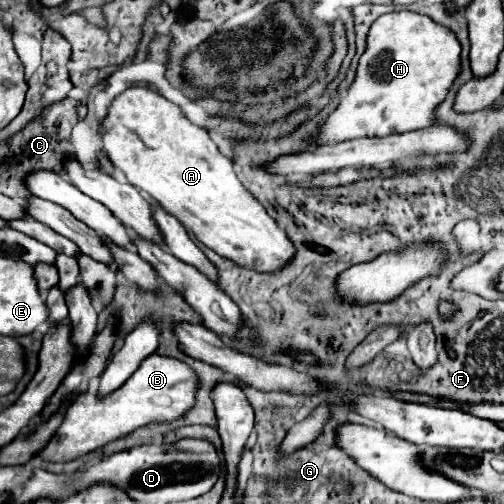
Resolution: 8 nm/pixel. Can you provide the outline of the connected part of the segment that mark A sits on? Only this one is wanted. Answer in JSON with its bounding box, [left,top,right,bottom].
[101,86,295,272]

